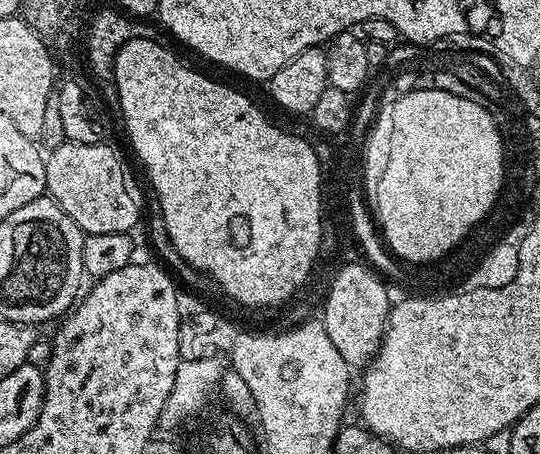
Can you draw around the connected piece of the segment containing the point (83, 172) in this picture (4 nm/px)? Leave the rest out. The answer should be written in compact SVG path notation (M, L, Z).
M67 139L62 145L49 150L46 163L46 193L54 204L59 205L72 220L78 224L83 234L99 233L108 235L108 231L130 233L138 221L138 201L126 182L126 169L122 166L122 157L102 141L96 143L80 143Z

